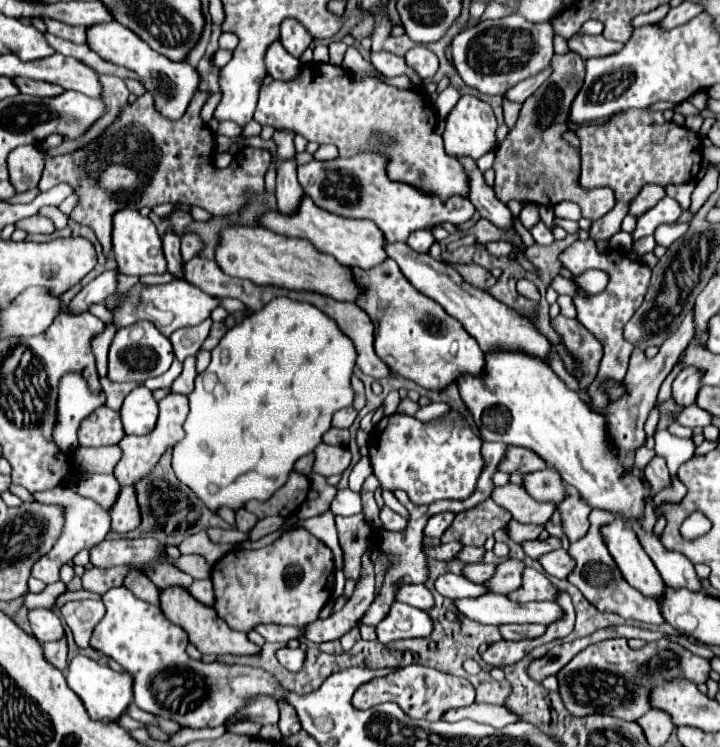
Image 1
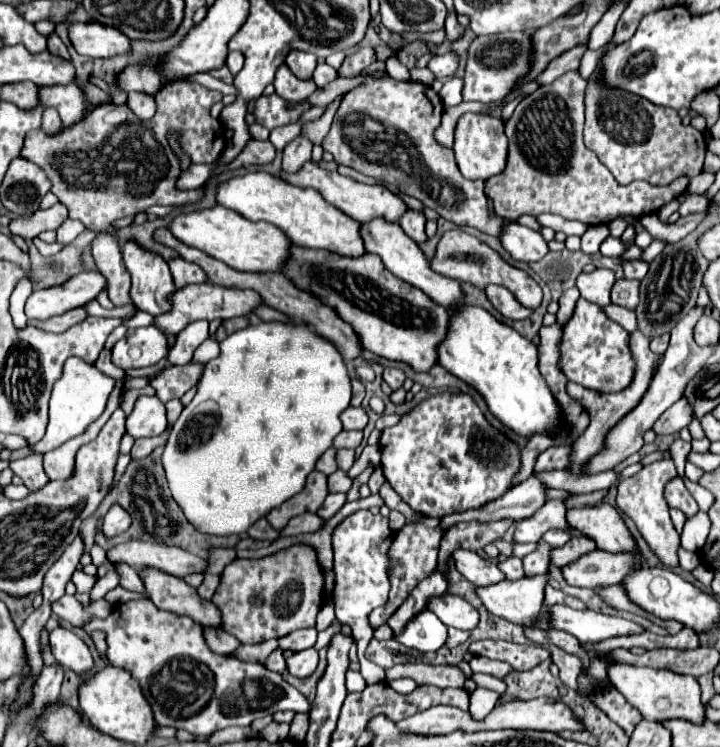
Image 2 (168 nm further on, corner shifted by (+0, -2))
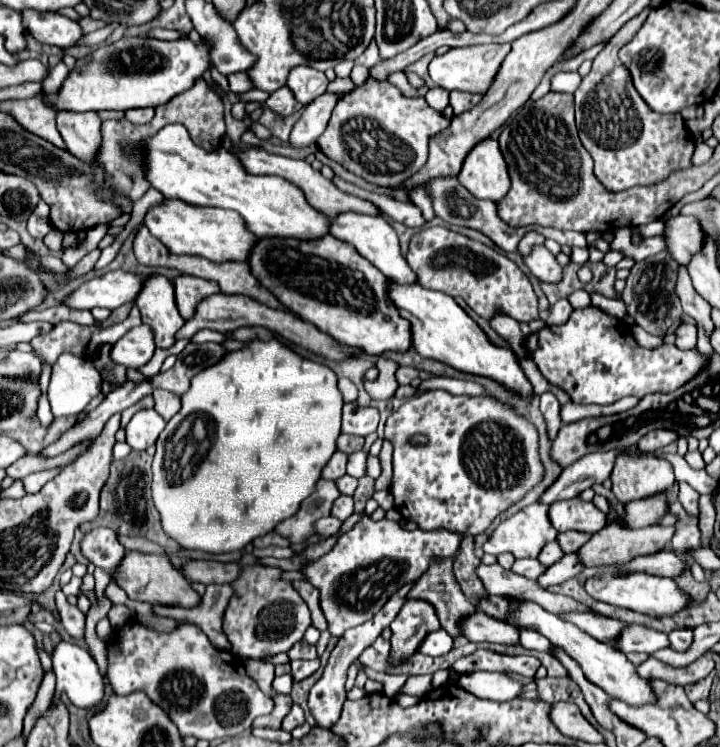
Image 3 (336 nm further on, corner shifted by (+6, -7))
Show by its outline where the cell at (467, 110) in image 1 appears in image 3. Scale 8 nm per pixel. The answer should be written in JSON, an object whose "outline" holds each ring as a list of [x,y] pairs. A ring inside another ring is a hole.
{"outline":[[[488,138],[470,150],[458,174],[458,182],[480,200],[500,202],[510,190],[506,162],[500,154],[498,142]]]}

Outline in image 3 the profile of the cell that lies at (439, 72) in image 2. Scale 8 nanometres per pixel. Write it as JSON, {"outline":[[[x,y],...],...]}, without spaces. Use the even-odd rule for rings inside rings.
{"outline":[[[480,44],[466,48],[450,48],[446,54],[434,56],[430,62],[430,78],[444,90],[466,90],[474,94],[486,94],[494,82],[494,74],[498,74],[498,66],[504,62],[510,52],[510,44]]]}

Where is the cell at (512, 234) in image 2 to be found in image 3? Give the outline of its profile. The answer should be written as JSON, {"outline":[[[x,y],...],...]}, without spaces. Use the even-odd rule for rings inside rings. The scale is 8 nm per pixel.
{"outline":[[[536,246],[530,256],[524,258],[530,272],[546,284],[558,284],[562,280],[562,266],[556,262],[556,258],[546,250],[546,246]]]}

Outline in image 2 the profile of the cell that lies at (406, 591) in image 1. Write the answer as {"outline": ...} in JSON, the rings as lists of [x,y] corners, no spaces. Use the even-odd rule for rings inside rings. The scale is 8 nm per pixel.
{"outline":[[[444,595],[444,597],[430,597],[428,599],[428,609],[438,615],[438,619],[456,629],[474,629],[478,623],[478,611],[468,605],[464,599],[454,597],[454,595]]]}

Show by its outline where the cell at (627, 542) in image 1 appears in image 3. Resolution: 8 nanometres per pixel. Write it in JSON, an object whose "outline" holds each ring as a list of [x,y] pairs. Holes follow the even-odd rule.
{"outline":[[[572,498],[550,504],[550,524],[558,532],[580,530],[596,534],[606,526],[606,514],[600,512],[592,502],[584,502],[582,498]]]}

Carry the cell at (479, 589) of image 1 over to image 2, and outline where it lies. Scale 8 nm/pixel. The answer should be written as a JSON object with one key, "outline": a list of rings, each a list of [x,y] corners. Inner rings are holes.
{"outline":[[[538,575],[518,581],[500,581],[496,585],[476,587],[476,595],[490,613],[520,627],[532,627],[542,607],[546,579],[546,575]]]}

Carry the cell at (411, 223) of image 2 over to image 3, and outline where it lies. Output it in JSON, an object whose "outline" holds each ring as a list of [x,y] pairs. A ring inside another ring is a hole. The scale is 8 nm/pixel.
{"outline":[[[334,176],[332,181],[340,190],[350,192],[350,194],[356,194],[356,196],[360,196],[360,198],[364,198],[364,200],[374,202],[382,212],[386,212],[386,214],[388,214],[392,220],[396,220],[396,222],[402,222],[402,224],[406,224],[406,226],[410,226],[410,228],[422,228],[422,226],[426,224],[422,212],[420,212],[418,206],[412,204],[412,202],[392,200],[392,198],[388,198],[388,196],[384,196],[384,194],[376,194],[376,192],[370,192],[370,190],[364,190],[364,188],[360,188],[360,186],[354,186],[354,184],[345,180],[340,180],[340,177],[337,176]]]}

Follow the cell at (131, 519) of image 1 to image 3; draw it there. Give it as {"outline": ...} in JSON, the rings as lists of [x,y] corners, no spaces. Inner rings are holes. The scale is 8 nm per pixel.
{"outline":[[[98,526],[98,528],[90,530],[88,534],[84,534],[84,538],[80,542],[80,552],[94,566],[100,566],[108,574],[112,574],[116,570],[118,562],[122,562],[122,558],[126,554],[126,550],[118,542],[118,536],[114,534],[114,530],[106,528],[106,526]]]}

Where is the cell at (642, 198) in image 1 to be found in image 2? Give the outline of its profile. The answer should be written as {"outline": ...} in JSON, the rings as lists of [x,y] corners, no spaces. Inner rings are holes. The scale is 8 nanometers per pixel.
{"outline":[[[568,71],[568,73],[564,73],[562,77],[558,77],[554,83],[546,85],[542,91],[534,91],[534,93],[530,93],[526,99],[522,99],[522,101],[518,103],[516,111],[512,113],[510,121],[506,123],[506,137],[508,137],[508,141],[510,141],[506,169],[504,169],[504,173],[498,173],[496,177],[490,177],[490,179],[486,181],[486,193],[488,193],[490,199],[494,201],[494,211],[496,211],[498,217],[504,217],[504,219],[508,219],[508,221],[516,221],[516,217],[520,217],[520,215],[524,215],[524,213],[534,215],[534,217],[536,217],[536,215],[542,215],[542,213],[554,213],[554,215],[560,215],[560,217],[564,217],[564,219],[578,219],[578,221],[582,221],[582,223],[586,223],[586,225],[600,225],[600,223],[606,223],[606,221],[616,219],[618,215],[642,217],[642,215],[648,215],[648,213],[656,213],[664,203],[668,203],[668,201],[676,199],[680,193],[684,193],[684,189],[688,187],[688,179],[686,179],[686,177],[680,177],[680,179],[672,181],[672,183],[666,185],[666,187],[654,187],[654,185],[650,185],[650,183],[646,183],[646,181],[634,181],[634,183],[630,183],[630,185],[618,185],[618,183],[616,183],[616,179],[612,177],[612,173],[610,173],[610,171],[598,161],[598,157],[596,157],[592,151],[588,151],[588,149],[584,147],[584,143],[582,143],[584,91],[586,91],[586,85],[588,85],[588,81],[580,75],[580,71]]]}

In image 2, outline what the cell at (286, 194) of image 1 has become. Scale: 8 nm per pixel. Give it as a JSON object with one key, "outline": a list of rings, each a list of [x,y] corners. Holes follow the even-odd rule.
{"outline":[[[296,137],[294,141],[290,141],[284,149],[284,159],[282,159],[282,171],[286,173],[296,173],[300,171],[300,167],[310,161],[310,151],[312,151],[312,143],[304,137]]]}

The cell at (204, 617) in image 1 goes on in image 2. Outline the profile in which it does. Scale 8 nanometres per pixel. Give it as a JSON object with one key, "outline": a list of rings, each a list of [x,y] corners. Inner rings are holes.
{"outline":[[[142,569],[140,579],[144,581],[148,597],[158,609],[172,611],[176,615],[188,615],[202,627],[222,629],[220,611],[212,601],[196,595],[196,589],[184,583],[184,579],[162,573],[158,569]]]}

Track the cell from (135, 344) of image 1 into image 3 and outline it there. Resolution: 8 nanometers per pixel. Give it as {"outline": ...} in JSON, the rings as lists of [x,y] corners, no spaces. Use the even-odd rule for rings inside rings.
{"outline":[[[140,324],[114,344],[112,360],[126,368],[140,368],[152,358],[154,348],[154,332],[150,332],[150,326]]]}

